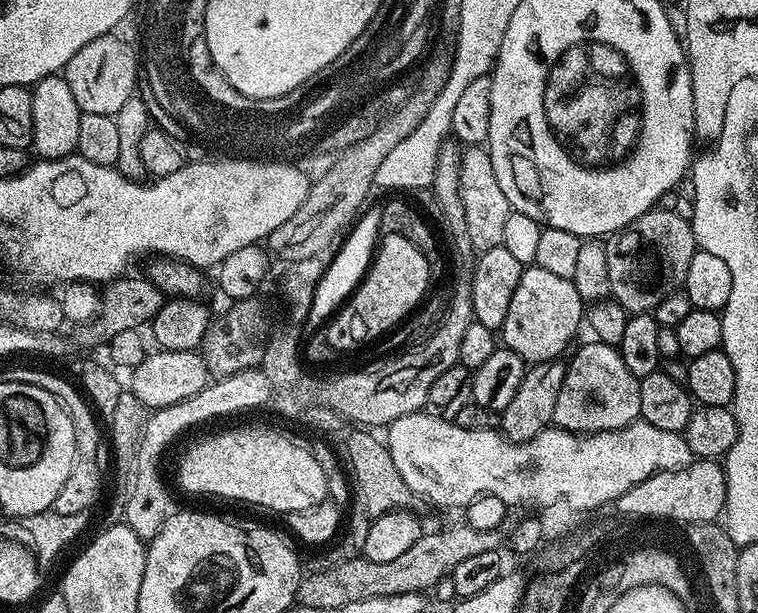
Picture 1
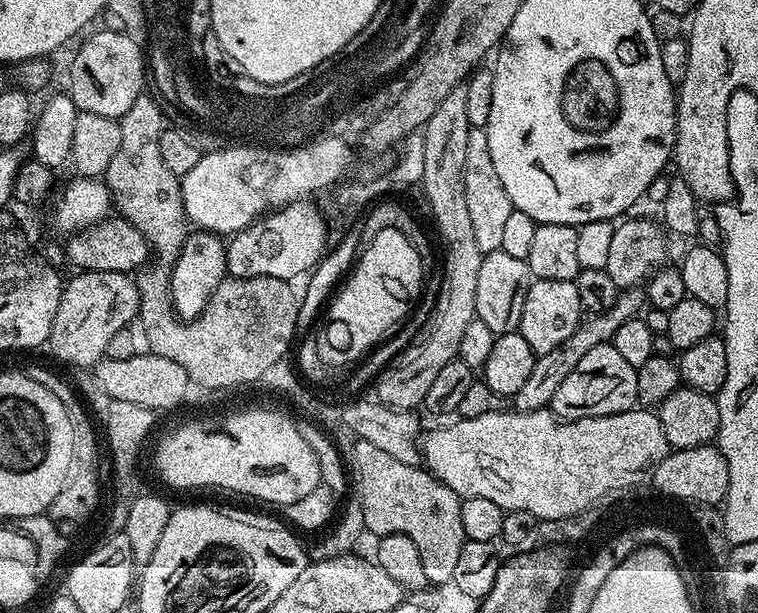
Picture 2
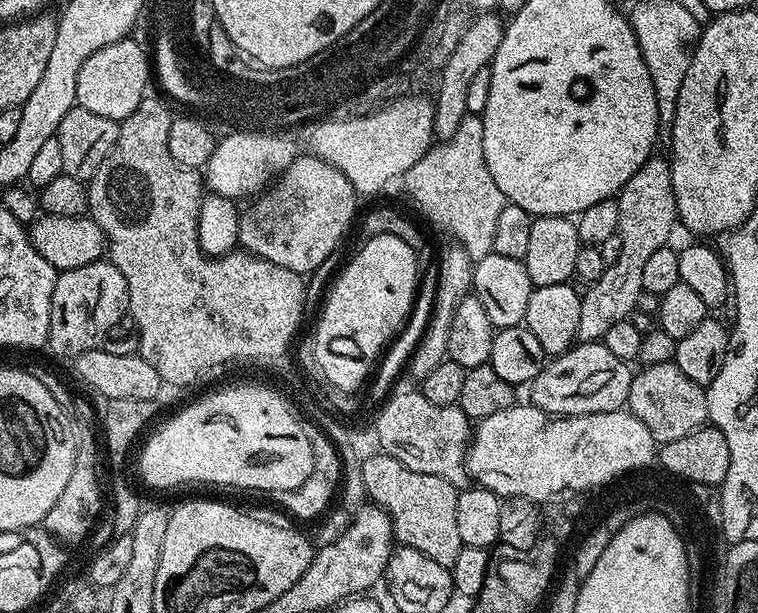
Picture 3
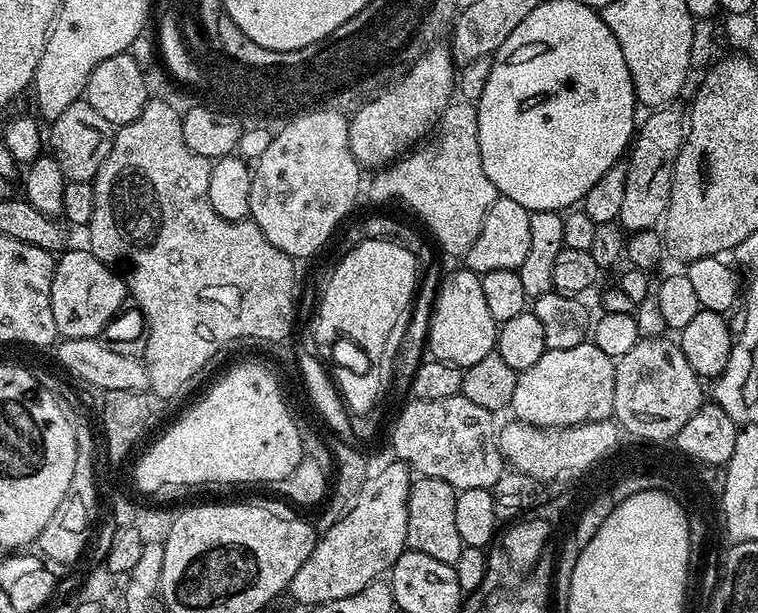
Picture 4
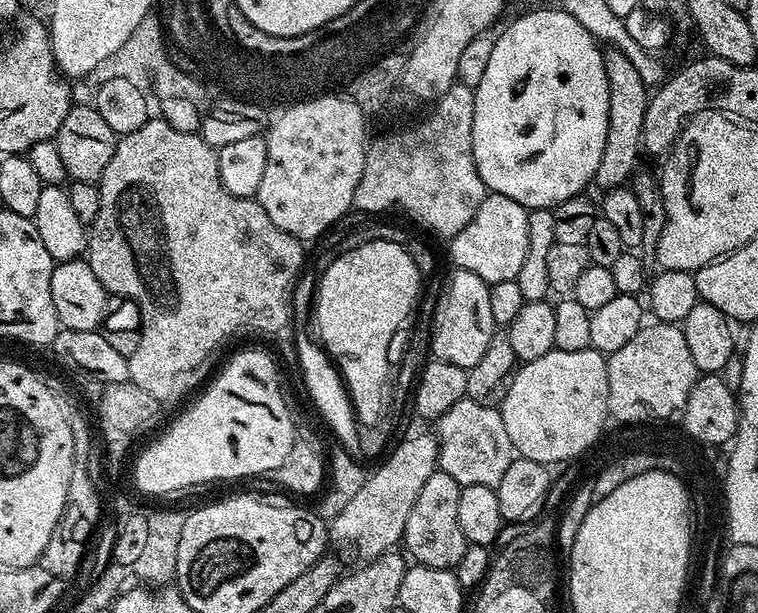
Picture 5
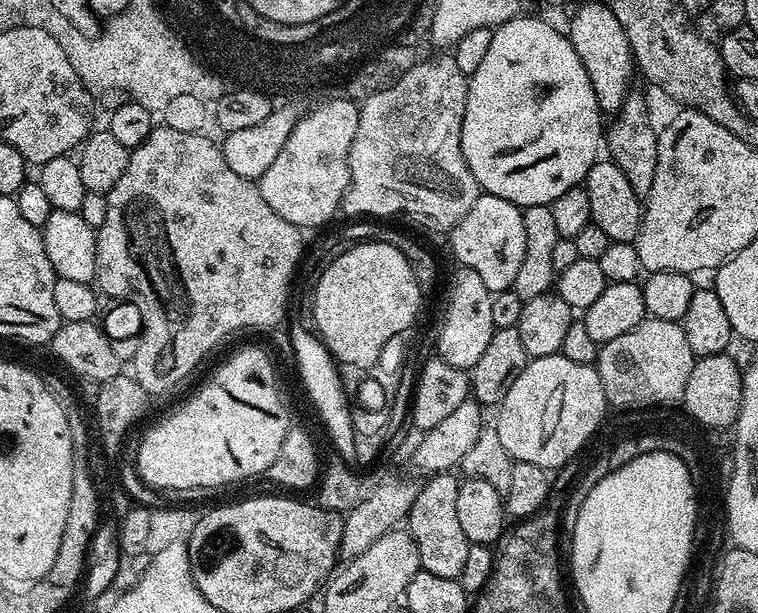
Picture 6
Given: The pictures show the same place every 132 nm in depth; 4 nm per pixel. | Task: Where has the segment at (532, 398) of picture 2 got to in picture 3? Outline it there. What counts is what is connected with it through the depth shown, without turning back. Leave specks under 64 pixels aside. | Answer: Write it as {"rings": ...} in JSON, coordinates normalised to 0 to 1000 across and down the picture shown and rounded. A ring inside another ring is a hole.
{"rings":[[[865,259],[854,261],[842,277],[842,284],[836,284],[836,290],[831,290],[831,297],[826,297],[826,303],[815,315],[813,326],[818,351],[815,382],[821,388],[821,408],[815,408],[813,426],[798,436],[794,454],[789,454],[769,471],[765,486],[768,512],[763,512],[761,556],[796,556],[805,532],[811,532],[815,525],[832,517],[844,478],[850,475],[847,439],[852,434],[854,423],[858,421],[858,414],[863,414],[863,408],[877,403],[885,393],[881,390],[885,388],[887,377],[894,372],[887,271],[880,259]]]}

